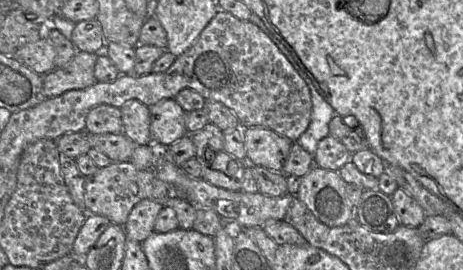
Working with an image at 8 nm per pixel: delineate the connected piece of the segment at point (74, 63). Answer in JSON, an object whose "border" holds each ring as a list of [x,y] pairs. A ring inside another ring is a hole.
{"border":[[[77,51],[73,59],[63,67],[43,75],[43,95],[48,99],[67,91],[85,89],[97,82],[94,75],[98,53]]]}

